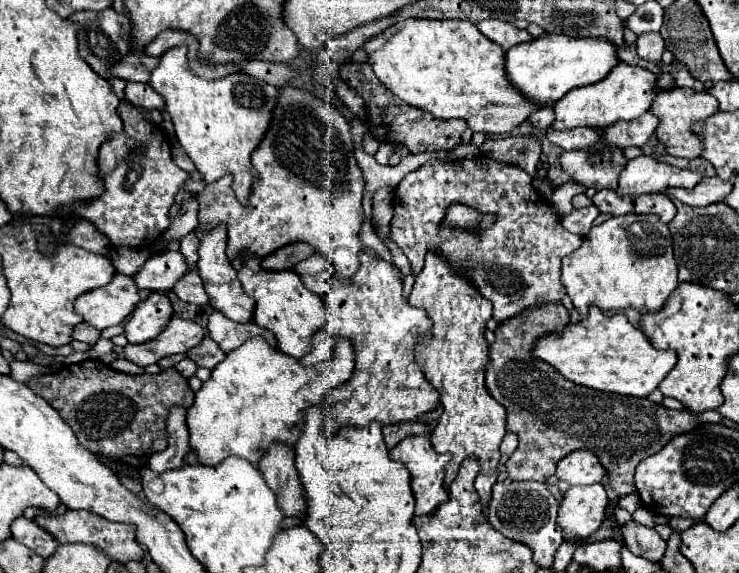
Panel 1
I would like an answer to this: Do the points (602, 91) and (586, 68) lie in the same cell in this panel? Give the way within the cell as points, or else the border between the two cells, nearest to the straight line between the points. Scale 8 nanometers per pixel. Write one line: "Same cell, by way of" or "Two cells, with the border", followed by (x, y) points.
Two cells, with the border (552, 105), (556, 101), (562, 100), (562, 97), (565, 97), (566, 93), (569, 93), (572, 89), (587, 87), (602, 81), (621, 62)

